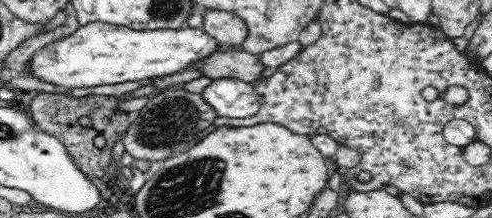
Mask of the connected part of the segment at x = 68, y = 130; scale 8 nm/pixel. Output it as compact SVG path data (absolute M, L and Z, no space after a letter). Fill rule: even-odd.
M41 92L34 97L30 104L32 120L39 131L43 131L65 144L69 154L75 159L77 166L81 168L88 176L102 178L109 173L111 167L111 151L117 141L122 141L128 125L133 120L129 112L119 108L121 98L117 95L97 95L89 94L82 97L75 97L72 94L64 93L45 93ZM89 117L91 125L83 126L79 119ZM97 135L103 135L106 139L106 146L98 149L93 146L93 138Z

